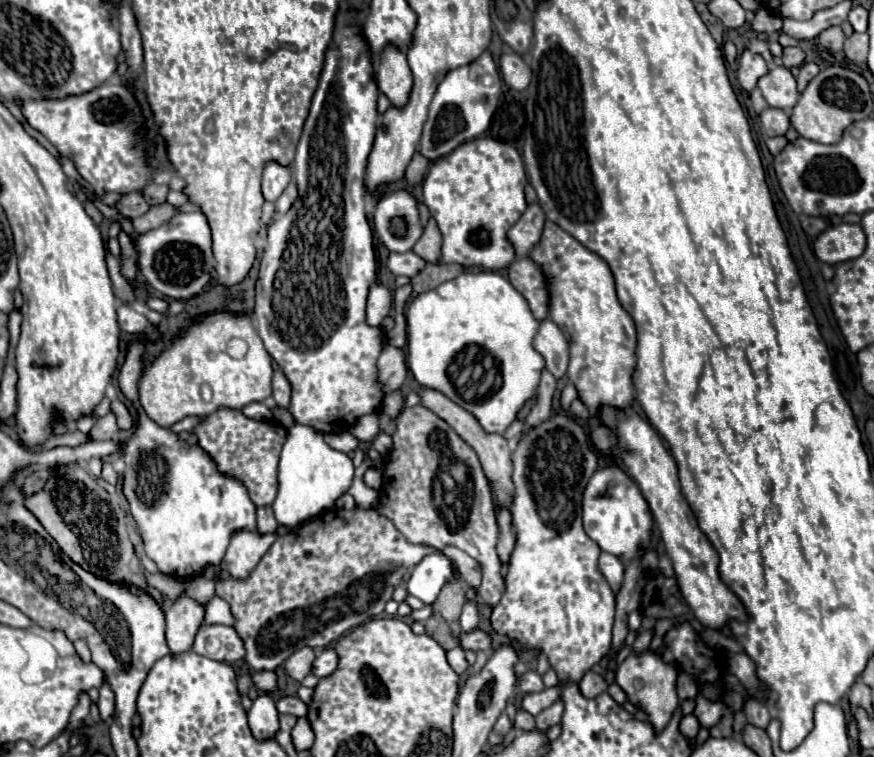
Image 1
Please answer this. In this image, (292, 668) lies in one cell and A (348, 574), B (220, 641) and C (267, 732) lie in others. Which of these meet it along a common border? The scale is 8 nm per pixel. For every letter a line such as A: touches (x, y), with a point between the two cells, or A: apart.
A: touches (299, 649)
B: apart
C: apart

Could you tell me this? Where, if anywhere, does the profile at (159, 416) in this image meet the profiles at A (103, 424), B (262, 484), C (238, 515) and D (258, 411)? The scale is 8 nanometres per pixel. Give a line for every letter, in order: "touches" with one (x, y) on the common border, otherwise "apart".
A: apart
B: touches (222, 408)
C: touches (143, 409)
D: touches (251, 403)

